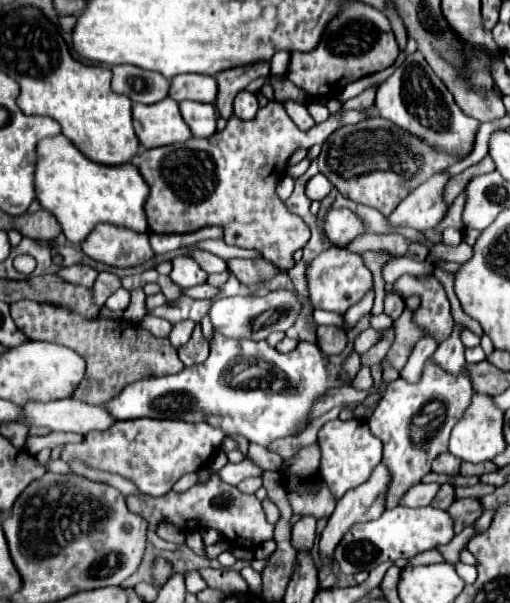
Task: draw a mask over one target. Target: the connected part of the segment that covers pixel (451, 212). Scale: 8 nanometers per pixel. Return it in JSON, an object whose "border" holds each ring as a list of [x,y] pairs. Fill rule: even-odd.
{"border":[[[462,190],[456,200],[452,202],[452,206],[448,208],[446,216],[442,218],[442,222],[434,228],[436,232],[444,232],[446,228],[456,228],[460,232],[464,232],[464,222],[462,222],[462,212],[464,212],[464,204],[466,204],[466,190]]]}

